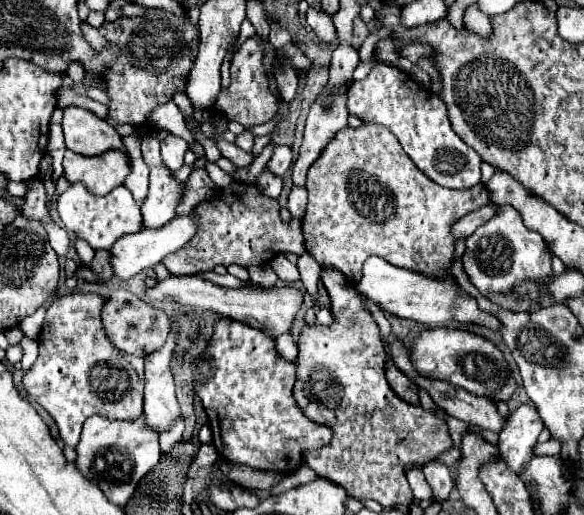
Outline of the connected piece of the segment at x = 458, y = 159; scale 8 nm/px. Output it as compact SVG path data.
M383 63L373 65L369 75L363 81L353 81L351 91L349 91L347 109L351 115L359 117L365 123L377 123L377 125L387 127L399 139L403 151L409 155L409 159L415 163L415 167L423 175L427 175L431 181L435 181L437 185L449 187L449 189L467 189L481 181L481 157L467 143L463 143L459 139L459 135L451 129L449 117L447 117L447 107L441 101L441 97L419 89L417 83L401 69L383 65Z

